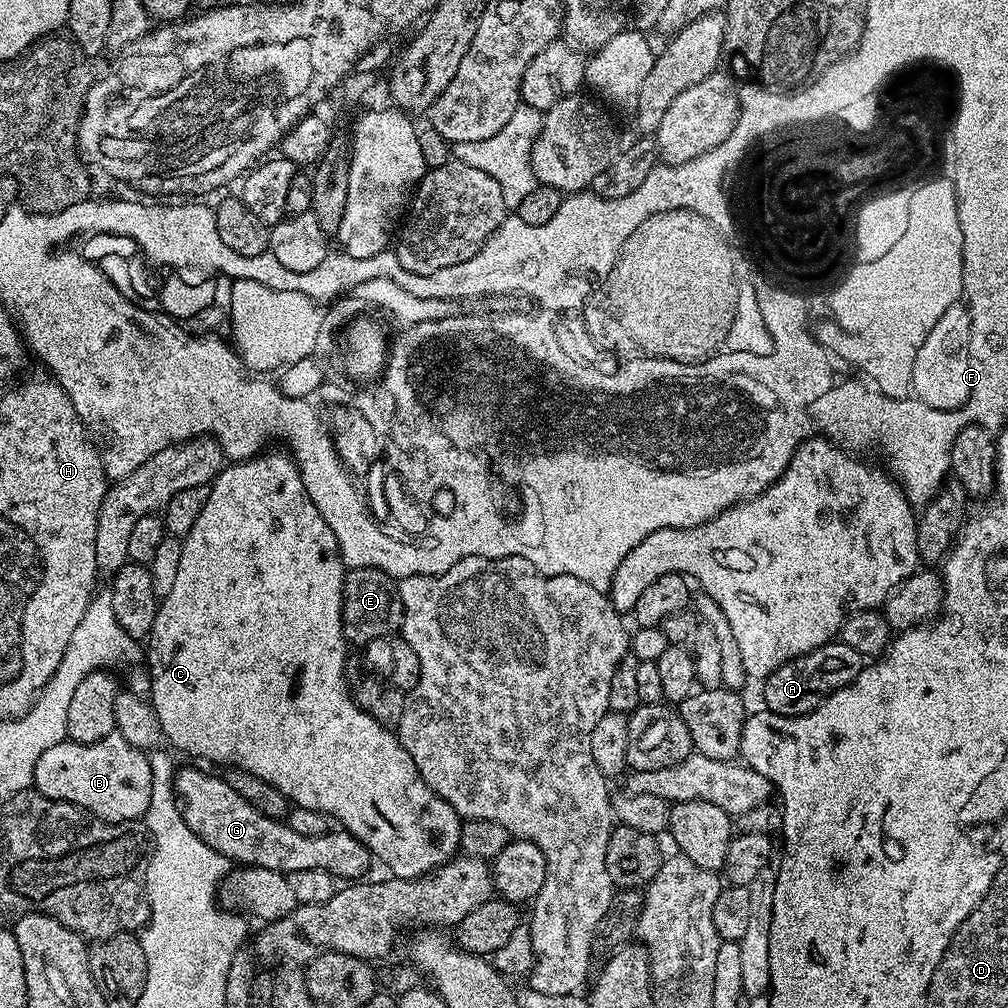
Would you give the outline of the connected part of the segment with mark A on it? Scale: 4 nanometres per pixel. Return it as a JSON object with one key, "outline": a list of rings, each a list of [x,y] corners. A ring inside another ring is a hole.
{"outline":[[[839,642],[818,646],[804,656],[778,666],[778,670],[774,670],[774,674],[770,674],[767,680],[763,681],[763,707],[779,716],[801,716],[812,712],[823,697],[834,694],[850,682],[854,682],[854,678],[858,678],[861,667],[861,656],[850,650],[850,646]]]}

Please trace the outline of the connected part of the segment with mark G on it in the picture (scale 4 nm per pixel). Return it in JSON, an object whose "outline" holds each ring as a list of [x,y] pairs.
{"outline":[[[184,768],[175,773],[172,778],[172,789],[176,795],[176,805],[190,830],[210,846],[210,850],[218,850],[236,866],[247,866],[250,868],[261,868],[262,870],[274,870],[275,872],[289,873],[298,870],[326,870],[333,878],[340,882],[356,882],[368,872],[368,867],[374,864],[372,851],[358,838],[354,838],[350,833],[343,830],[330,830],[326,834],[318,834],[314,838],[307,834],[297,834],[290,830],[290,826],[283,820],[266,818],[242,794],[237,794],[228,785],[223,775],[211,776],[208,772],[203,772],[200,768]]]}

